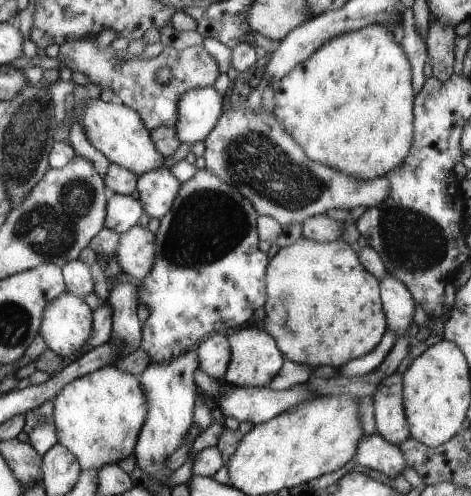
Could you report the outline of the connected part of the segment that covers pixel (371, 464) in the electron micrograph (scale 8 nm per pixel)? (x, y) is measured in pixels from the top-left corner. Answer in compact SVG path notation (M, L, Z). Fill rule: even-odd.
M378 433L372 434L372 436L364 435L359 442L359 454L356 462L366 468L383 472L392 480L402 475L407 466L407 460L399 446L388 442L383 435Z

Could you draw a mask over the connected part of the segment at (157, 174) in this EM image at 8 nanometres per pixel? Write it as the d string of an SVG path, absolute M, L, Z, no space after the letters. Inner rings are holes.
M169 169L151 170L137 180L138 196L144 212L161 219L171 212L182 183Z

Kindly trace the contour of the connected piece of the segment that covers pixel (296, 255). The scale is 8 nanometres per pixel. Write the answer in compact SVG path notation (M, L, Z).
M301 236L294 244L280 247L271 264L267 265L267 305L264 310L262 328L275 338L284 358L304 366L340 368L354 358L371 353L387 334L382 285L359 261L357 249L342 238L320 242Z

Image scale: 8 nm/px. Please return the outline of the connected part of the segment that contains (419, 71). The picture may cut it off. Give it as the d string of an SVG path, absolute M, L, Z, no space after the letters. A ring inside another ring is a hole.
M409 22L409 27L402 31L402 38L399 40L411 61L414 71L414 87L418 93L423 89L427 79L424 75L424 64L428 62L428 49L424 38L416 30L416 22Z

